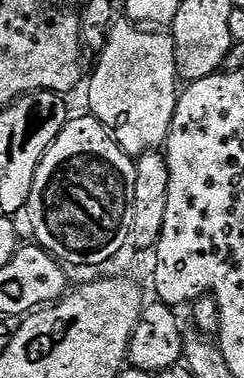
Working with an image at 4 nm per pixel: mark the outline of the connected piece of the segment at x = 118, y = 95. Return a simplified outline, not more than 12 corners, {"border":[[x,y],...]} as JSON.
{"border":[[114,21],[88,112],[131,158],[160,150],[179,96],[175,43]]}

